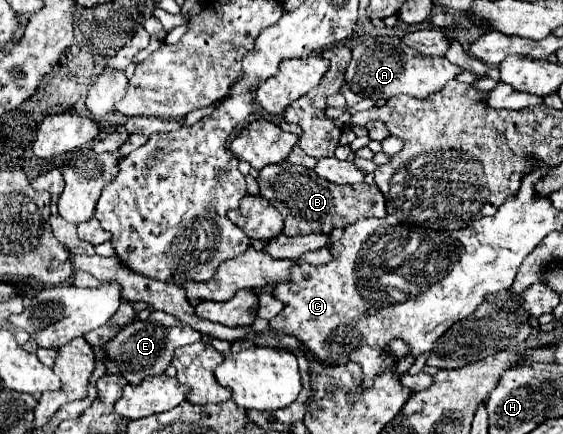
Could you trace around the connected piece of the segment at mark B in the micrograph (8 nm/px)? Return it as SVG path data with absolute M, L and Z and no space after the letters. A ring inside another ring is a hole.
M289 161L267 165L257 177L261 197L265 197L285 221L283 233L287 237L311 235L311 233L331 233L337 227L349 227L351 223L367 217L385 217L385 199L375 185L355 183L355 185L335 185L319 179L313 169L303 165L293 165Z

